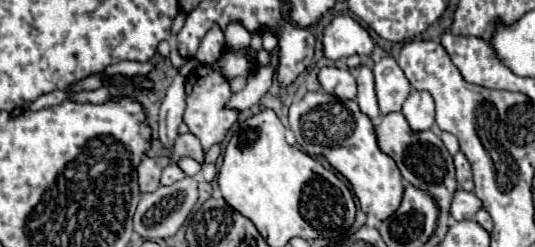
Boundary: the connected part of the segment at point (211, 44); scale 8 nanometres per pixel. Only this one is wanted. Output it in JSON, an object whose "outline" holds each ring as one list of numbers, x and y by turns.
{"outline":[[215,25,209,29,205,39,201,41,201,47,199,47,195,59,199,59,201,63,213,63,223,53,225,53,225,37,223,37,223,31]]}

